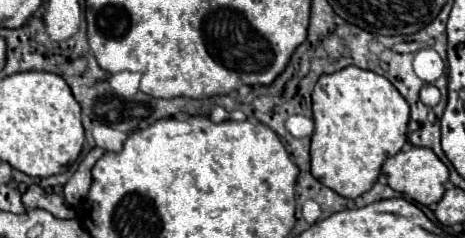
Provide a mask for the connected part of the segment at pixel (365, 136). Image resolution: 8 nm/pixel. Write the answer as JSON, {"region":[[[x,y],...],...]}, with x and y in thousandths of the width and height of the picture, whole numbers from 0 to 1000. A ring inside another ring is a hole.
{"region":[[[748,273],[731,298],[701,307],[684,332],[671,382],[671,466],[675,466],[675,559],[671,559],[671,735],[714,803],[735,828],[766,836],[770,819],[787,811],[813,752],[822,685],[852,651],[865,609],[873,601],[877,508],[882,508],[882,450],[873,416],[856,391],[856,374],[822,315],[783,298],[774,282]]]}

